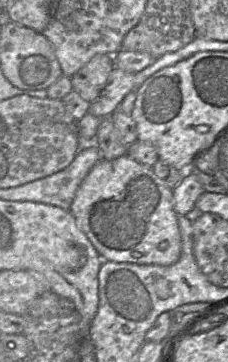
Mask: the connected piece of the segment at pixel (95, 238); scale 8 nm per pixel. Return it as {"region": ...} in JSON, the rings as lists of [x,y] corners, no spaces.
{"region":[[[127,154],[114,160],[101,158],[80,184],[69,211],[78,229],[86,235],[98,254],[108,261],[170,266],[180,258],[182,242],[178,215],[174,210],[173,189],[155,175],[152,167],[137,163]]]}

